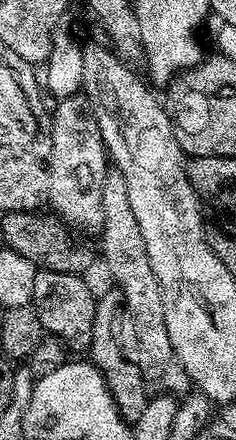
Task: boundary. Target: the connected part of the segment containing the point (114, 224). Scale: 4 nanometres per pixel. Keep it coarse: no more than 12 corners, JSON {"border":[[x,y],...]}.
{"border":[[126,179],[102,183],[104,261],[124,297],[120,346],[149,390],[190,382],[130,208]]}

